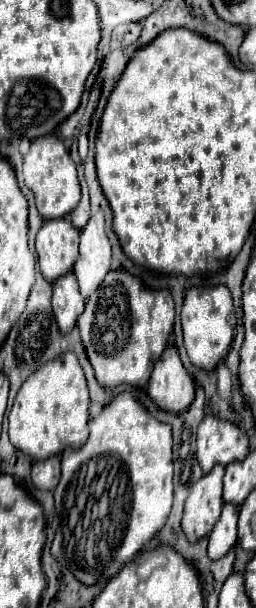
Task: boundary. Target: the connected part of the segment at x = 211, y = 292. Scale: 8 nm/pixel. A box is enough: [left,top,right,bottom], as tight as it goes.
[181,286,235,370]

